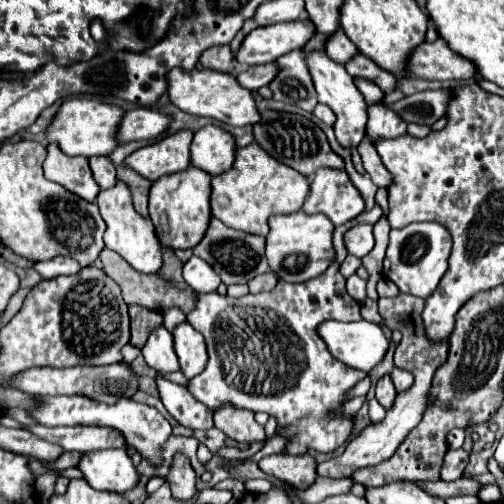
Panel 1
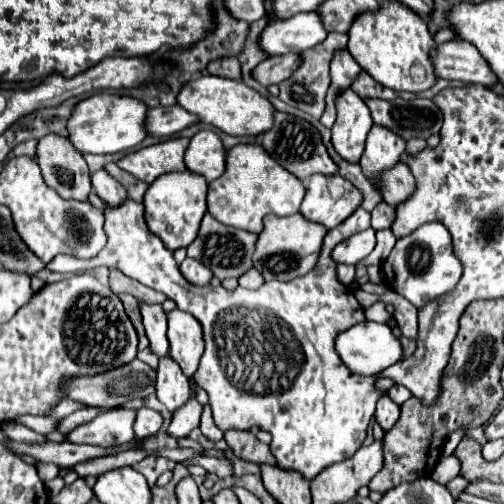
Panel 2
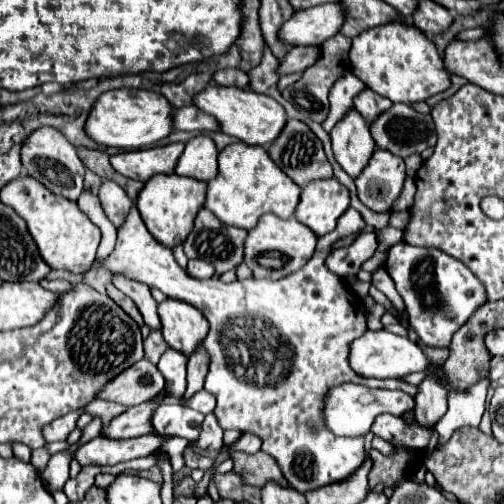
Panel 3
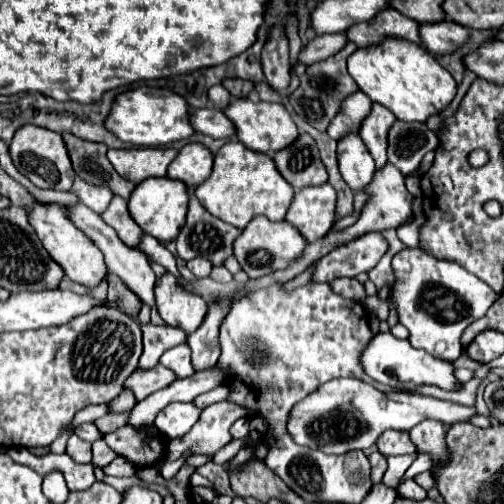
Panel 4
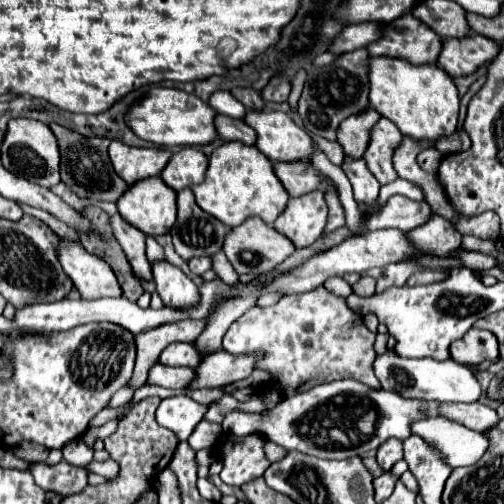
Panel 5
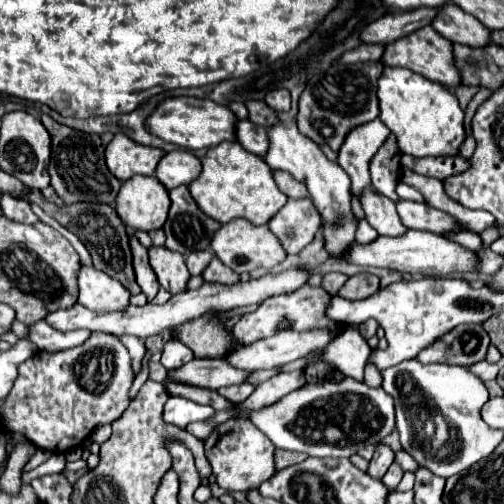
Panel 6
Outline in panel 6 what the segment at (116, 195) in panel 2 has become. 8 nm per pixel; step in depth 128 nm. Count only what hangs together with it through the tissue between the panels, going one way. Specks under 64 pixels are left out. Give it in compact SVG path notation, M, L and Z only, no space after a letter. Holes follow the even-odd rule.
M128 228L128 238L130 238L130 248L132 248L132 256L134 256L134 272L136 272L136 280L142 288L142 292L148 296L148 300L152 300L158 292L158 280L156 274L152 272L152 266L148 264L148 250L138 242L134 230Z

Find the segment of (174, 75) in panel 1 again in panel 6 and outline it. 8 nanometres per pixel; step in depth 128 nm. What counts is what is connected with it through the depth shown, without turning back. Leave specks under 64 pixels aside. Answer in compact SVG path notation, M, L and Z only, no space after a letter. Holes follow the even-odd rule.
M278 122L268 128L268 152L264 154L264 162L272 170L286 170L300 182L308 186L308 192L312 200L316 202L318 212L322 214L324 222L324 238L326 248L332 256L344 252L348 244L354 244L354 232L356 232L356 218L350 208L350 176L334 162L330 162L316 142L312 142L308 136L300 134L298 126L286 126L284 122Z

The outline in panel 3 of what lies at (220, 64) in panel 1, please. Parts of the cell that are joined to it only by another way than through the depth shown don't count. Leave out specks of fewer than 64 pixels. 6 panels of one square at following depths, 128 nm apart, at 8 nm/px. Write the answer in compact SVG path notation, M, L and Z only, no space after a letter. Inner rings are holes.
M226 68L226 70L218 70L214 72L214 82L220 86L238 86L238 88L246 88L248 86L248 74L240 68Z

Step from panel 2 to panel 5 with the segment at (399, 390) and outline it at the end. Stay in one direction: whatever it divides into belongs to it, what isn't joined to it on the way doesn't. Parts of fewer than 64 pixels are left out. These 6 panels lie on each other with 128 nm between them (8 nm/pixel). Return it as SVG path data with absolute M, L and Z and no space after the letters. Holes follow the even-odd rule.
M334 380L320 384L308 392L296 394L292 398L280 400L272 410L262 414L232 412L224 418L222 430L234 436L248 436L252 432L262 432L266 438L286 450L300 450L316 458L342 460L350 456L362 456L376 450L384 440L398 438L406 440L412 434L412 424L426 418L448 418L470 430L484 432L492 428L500 418L498 414L480 402L428 402L418 398L404 398L388 390L372 390L358 380Z

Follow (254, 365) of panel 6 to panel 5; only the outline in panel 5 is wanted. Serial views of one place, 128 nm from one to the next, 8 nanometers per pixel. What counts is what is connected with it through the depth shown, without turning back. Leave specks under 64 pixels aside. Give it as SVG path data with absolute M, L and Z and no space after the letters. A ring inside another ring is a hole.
M224 350L202 358L196 368L196 378L190 382L186 390L200 388L222 388L226 384L244 380L252 374L256 364L256 356L232 356Z

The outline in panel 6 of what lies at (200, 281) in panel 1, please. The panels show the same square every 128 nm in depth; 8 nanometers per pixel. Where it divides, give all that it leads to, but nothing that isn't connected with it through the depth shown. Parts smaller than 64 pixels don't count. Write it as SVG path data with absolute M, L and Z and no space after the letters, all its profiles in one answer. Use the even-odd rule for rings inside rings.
M204 250L204 252L192 252L186 256L186 266L190 270L192 276L196 274L202 274L204 268L210 264L212 260L212 250Z

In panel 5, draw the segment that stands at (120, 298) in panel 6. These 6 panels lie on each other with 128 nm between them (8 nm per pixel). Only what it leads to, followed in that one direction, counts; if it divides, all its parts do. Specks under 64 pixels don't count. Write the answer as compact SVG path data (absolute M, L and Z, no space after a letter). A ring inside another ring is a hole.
M58 238L56 256L64 272L80 290L82 298L96 300L122 294L112 268L108 268L108 264L100 256L88 252L80 242L70 238Z

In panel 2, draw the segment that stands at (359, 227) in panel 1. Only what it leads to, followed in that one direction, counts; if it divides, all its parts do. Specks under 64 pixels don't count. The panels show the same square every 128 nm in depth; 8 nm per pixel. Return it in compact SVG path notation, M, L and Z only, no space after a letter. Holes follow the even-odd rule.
M368 228L364 232L358 232L358 234L352 234L350 238L342 240L334 250L332 250L332 258L340 264L358 264L362 262L376 246L376 236L374 236L374 230Z

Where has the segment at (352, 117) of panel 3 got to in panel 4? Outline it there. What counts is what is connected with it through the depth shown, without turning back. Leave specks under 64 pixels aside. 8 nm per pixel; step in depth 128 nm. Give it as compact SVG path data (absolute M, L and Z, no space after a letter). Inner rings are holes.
M348 132L338 142L340 174L352 190L362 190L374 176L376 164L358 132Z

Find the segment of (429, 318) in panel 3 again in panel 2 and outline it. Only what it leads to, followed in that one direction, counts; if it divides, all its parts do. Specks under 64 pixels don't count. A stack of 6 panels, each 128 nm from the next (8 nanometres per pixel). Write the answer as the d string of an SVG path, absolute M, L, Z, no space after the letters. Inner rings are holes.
M440 222L422 224L412 234L400 238L390 256L384 260L382 268L386 272L384 280L388 286L412 302L416 308L422 308L428 300L434 300L452 290L456 286L456 280L460 280L460 262L456 262L456 256L452 252L452 238Z

